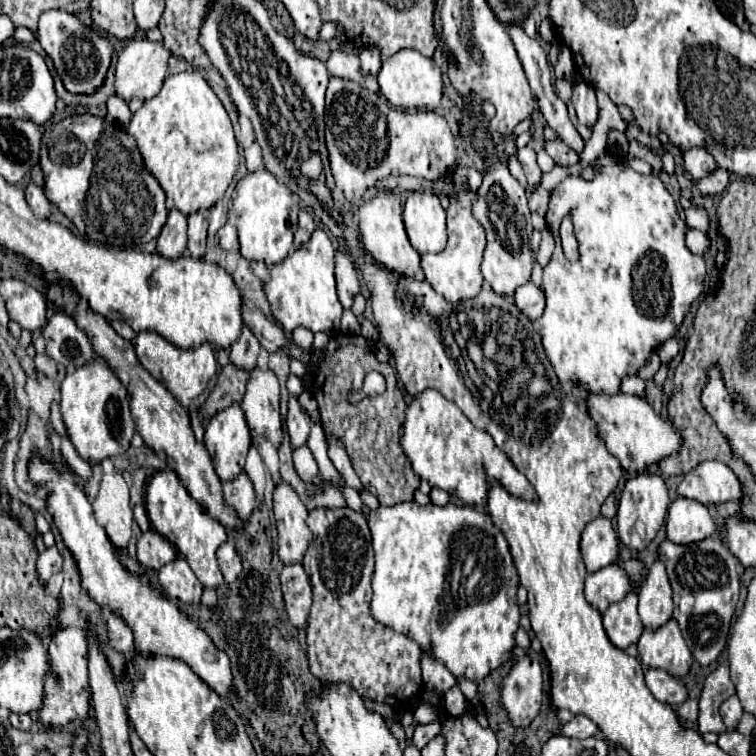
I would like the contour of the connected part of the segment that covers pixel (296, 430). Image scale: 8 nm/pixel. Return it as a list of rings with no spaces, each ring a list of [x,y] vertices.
[[[290,397],[288,415],[286,415],[286,427],[288,427],[288,435],[290,435],[292,449],[302,447],[306,443],[306,439],[308,439],[308,433],[310,433],[310,417],[298,405],[296,397]]]

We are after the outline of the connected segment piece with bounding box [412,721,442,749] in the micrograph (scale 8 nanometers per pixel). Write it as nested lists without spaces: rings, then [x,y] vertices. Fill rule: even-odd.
[[[436,721],[436,723],[430,723],[430,725],[416,725],[414,729],[414,737],[412,737],[412,743],[422,749],[430,739],[434,739],[438,733],[442,731],[442,725]]]

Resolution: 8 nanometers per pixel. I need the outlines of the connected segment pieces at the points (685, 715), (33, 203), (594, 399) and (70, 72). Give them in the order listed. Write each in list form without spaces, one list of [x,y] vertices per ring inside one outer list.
[[[688,699],[680,707],[676,707],[676,715],[678,715],[680,721],[696,723],[696,719],[698,719],[698,701],[696,699]]]
[[[32,181],[26,187],[26,201],[28,201],[28,205],[30,205],[30,209],[34,211],[36,217],[40,217],[40,219],[48,217],[48,213],[50,213],[50,201],[46,199],[42,187],[34,185]]]
[[[588,393],[586,409],[588,409],[590,417],[596,421],[598,429],[606,441],[608,451],[614,457],[618,457],[618,461],[622,463],[622,467],[628,475],[644,473],[652,465],[658,465],[666,457],[680,453],[680,449],[682,449],[684,441],[682,441],[682,435],[678,433],[678,429],[668,419],[662,419],[658,413],[654,413],[654,409],[640,397],[632,397],[632,395],[624,395],[624,393],[618,393],[618,395]]]
[[[52,9],[52,11],[42,13],[36,39],[40,41],[42,49],[52,59],[56,73],[60,75],[66,91],[74,95],[92,95],[104,85],[110,59],[114,53],[112,43],[108,37],[102,37],[96,29],[82,25],[76,15],[62,11],[62,9]]]

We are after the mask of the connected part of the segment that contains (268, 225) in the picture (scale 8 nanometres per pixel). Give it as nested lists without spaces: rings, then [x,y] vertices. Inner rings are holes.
[[[266,171],[248,173],[236,185],[236,199],[228,211],[228,223],[236,225],[240,237],[240,253],[244,259],[264,261],[266,265],[276,265],[286,259],[292,249],[294,233],[298,227],[298,203],[296,197],[286,189],[286,185],[278,183],[278,179]]]

